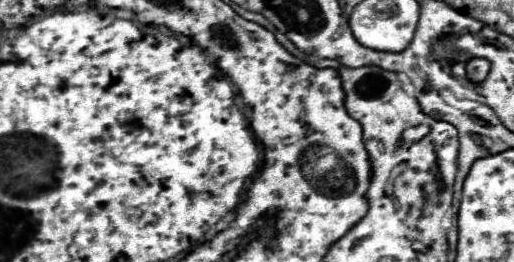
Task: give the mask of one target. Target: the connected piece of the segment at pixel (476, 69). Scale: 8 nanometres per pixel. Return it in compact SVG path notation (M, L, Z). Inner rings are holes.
M470 59L466 65L466 75L474 83L482 83L490 71L490 63L486 59Z

